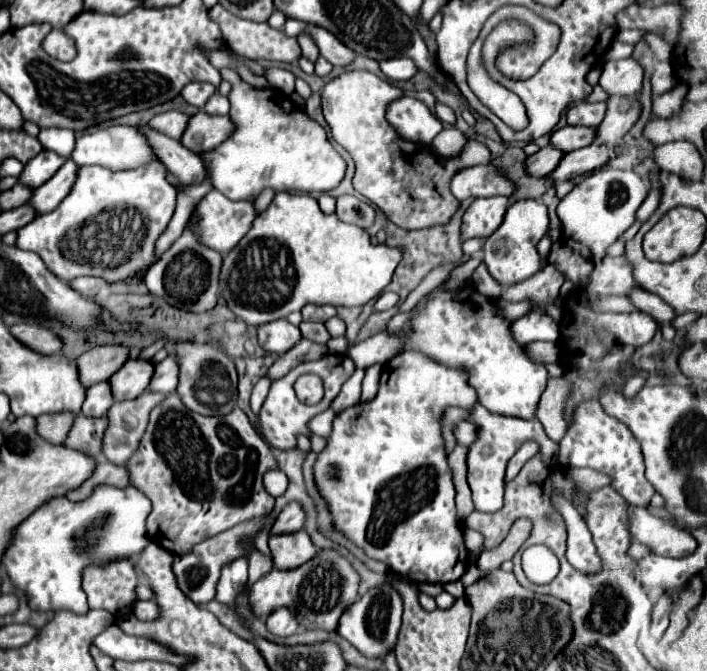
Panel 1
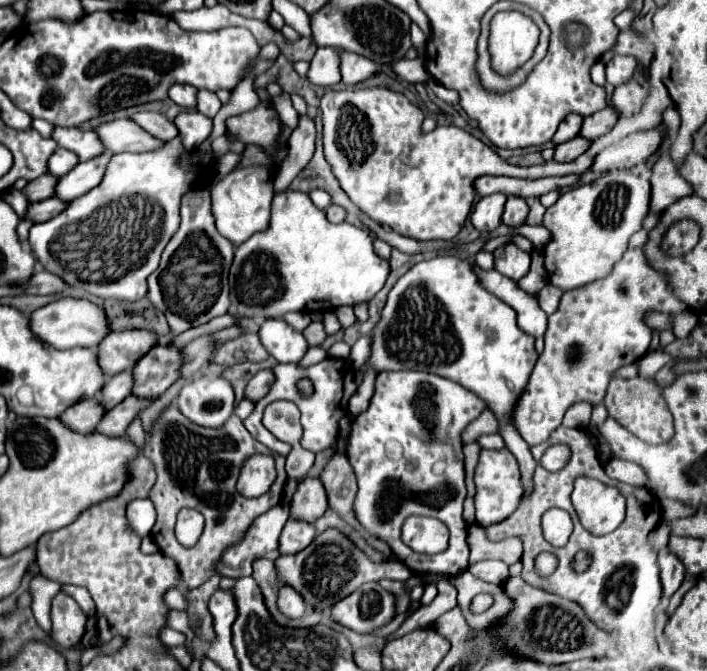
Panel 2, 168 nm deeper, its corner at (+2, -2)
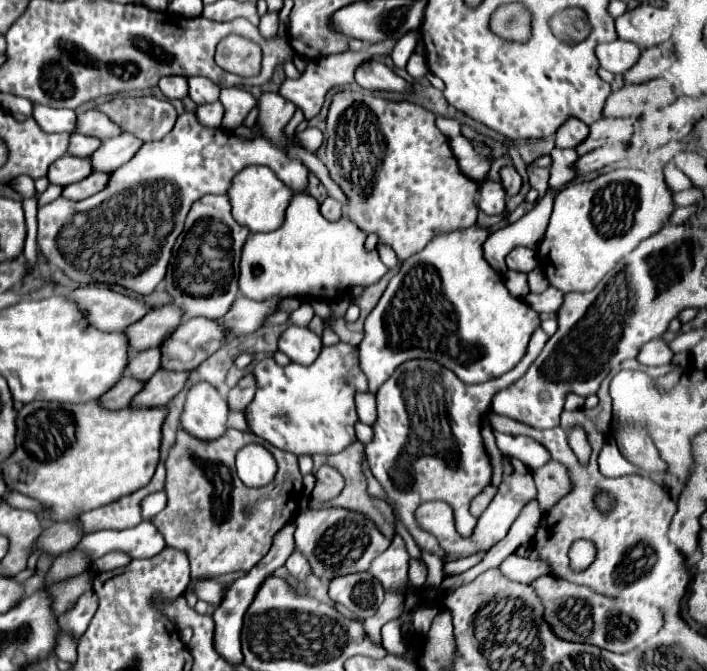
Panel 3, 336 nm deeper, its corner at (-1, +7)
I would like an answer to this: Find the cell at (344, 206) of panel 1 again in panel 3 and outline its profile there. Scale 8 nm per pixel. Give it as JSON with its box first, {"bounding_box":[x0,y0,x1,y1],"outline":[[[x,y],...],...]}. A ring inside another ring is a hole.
{"bounding_box":[320,197,342,221],"outline":[[[326,197],[322,203],[320,203],[320,213],[328,219],[328,221],[338,221],[342,217],[342,203],[332,199],[332,197]]]}

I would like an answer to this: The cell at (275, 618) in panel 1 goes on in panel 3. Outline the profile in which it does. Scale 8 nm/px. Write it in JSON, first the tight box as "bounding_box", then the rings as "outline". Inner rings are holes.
{"bounding_box":[284,551,310,579],"outline":[[[292,551],[292,555],[288,557],[288,561],[284,563],[284,567],[298,579],[304,579],[308,573],[310,573],[310,565],[308,565],[308,559],[300,553],[300,551]]]}

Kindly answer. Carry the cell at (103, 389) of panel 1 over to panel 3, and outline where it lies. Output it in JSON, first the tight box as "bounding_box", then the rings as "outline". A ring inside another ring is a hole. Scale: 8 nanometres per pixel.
{"bounding_box":[126,349,160,379],"outline":[[[146,349],[140,353],[134,353],[126,373],[128,375],[140,375],[140,379],[150,379],[160,369],[160,349]]]}

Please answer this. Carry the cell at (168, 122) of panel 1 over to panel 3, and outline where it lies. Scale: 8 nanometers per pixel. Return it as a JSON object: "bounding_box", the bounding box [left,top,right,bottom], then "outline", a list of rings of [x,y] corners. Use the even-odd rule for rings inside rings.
{"bounding_box":[196,101,224,127],"outline":[[[220,101],[210,103],[210,105],[200,105],[196,109],[196,115],[198,115],[200,123],[204,123],[206,127],[220,127],[222,117],[224,117],[224,107]]]}

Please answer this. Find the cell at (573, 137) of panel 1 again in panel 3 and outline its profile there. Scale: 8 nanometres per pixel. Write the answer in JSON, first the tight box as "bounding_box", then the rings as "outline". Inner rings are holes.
{"bounding_box":[604,79,676,115],"outline":[[[652,79],[638,85],[624,85],[614,91],[606,105],[604,115],[642,115],[646,107],[662,107],[676,99],[672,85],[664,79]]]}

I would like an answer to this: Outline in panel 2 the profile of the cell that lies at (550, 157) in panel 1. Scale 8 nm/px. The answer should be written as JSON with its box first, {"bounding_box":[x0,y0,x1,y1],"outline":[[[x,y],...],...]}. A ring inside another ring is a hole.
{"bounding_box":[553,136,589,162],"outline":[[[577,136],[577,138],[573,138],[573,140],[567,140],[567,142],[563,142],[563,144],[557,144],[557,146],[555,146],[553,160],[555,160],[555,162],[571,162],[571,160],[575,160],[579,154],[583,154],[587,148],[589,148],[589,142],[583,140],[581,136]]]}

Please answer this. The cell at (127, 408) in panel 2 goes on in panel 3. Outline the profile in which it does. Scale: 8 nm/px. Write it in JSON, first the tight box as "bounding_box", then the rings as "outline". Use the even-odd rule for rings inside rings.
{"bounding_box":[132,369,190,407],"outline":[[[168,369],[156,371],[156,375],[148,379],[148,387],[144,387],[144,391],[140,391],[136,399],[132,399],[132,405],[164,407],[182,391],[184,383],[188,381],[188,375],[190,371],[168,371]]]}

